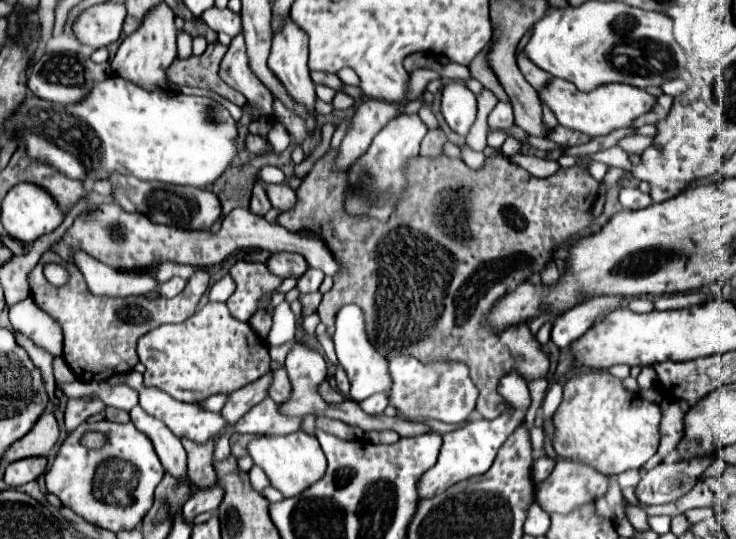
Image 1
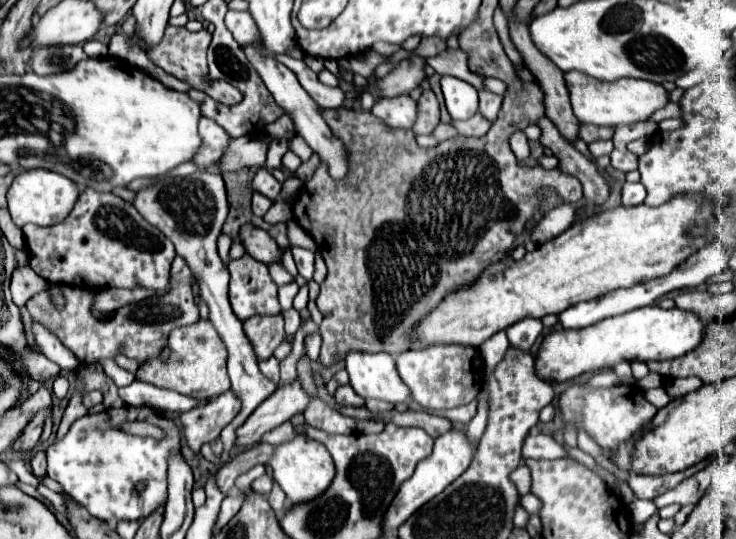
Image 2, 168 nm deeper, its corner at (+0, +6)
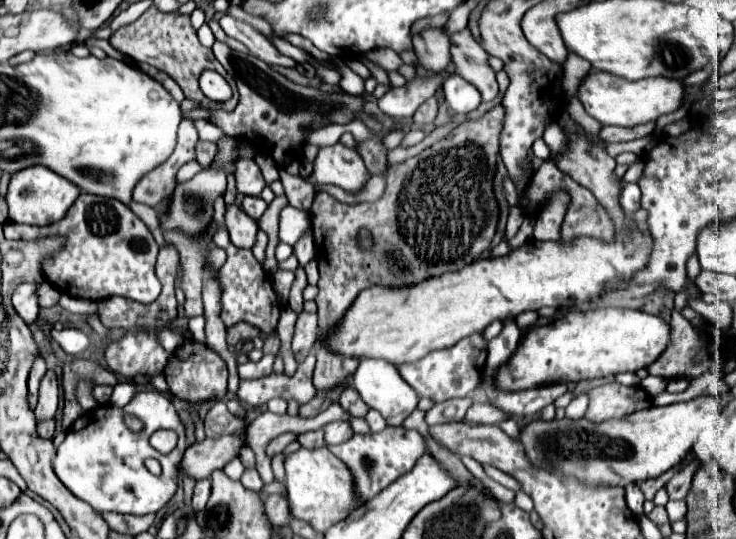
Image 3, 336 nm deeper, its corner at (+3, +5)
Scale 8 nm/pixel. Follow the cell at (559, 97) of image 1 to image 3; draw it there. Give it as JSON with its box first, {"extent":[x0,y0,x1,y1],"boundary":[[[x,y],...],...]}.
{"extent":[579,71,683,127],"boundary":[[[591,71],[579,85],[579,101],[583,103],[587,115],[595,117],[603,125],[633,127],[647,121],[655,121],[659,115],[679,109],[683,101],[683,85],[679,81],[665,77],[621,81],[621,77],[613,77],[601,71]]]}

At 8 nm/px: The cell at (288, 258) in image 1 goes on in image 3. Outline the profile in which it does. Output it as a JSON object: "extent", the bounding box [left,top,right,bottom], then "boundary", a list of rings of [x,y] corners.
{"extent":[225,205,257,249],"boundary":[[[227,205],[225,223],[227,223],[231,243],[235,247],[253,249],[257,241],[257,223],[247,213],[243,213],[237,205]]]}

